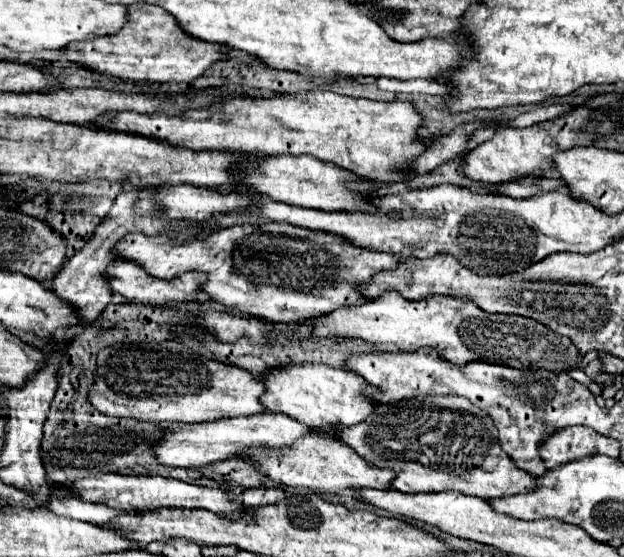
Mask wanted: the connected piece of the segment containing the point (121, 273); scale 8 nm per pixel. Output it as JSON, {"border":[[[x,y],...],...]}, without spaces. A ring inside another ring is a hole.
{"border":[[[114,262],[108,266],[106,270],[108,274],[108,286],[112,288],[114,294],[124,296],[126,300],[136,300],[136,302],[150,302],[150,304],[180,304],[180,302],[190,302],[194,298],[196,292],[200,292],[200,284],[206,280],[206,274],[182,274],[182,278],[174,278],[174,280],[158,280],[154,276],[150,276],[146,270],[142,270],[140,266],[136,266],[134,262]]]}

